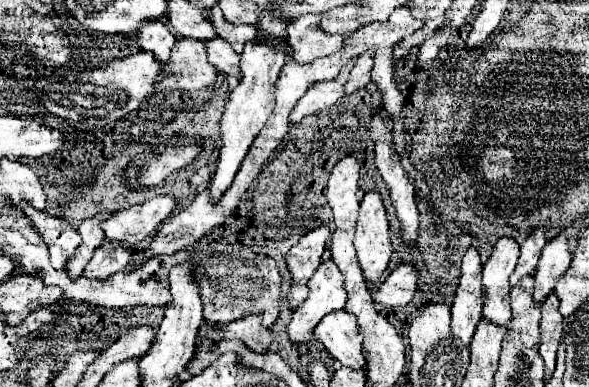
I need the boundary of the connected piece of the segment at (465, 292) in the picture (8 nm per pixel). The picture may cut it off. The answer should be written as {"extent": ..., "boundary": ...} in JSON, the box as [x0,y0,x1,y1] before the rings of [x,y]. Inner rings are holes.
{"extent":[452,247,482,345],"boundary":[[[474,247],[462,259],[460,285],[452,303],[452,335],[470,345],[478,321],[482,319],[482,261]]]}

